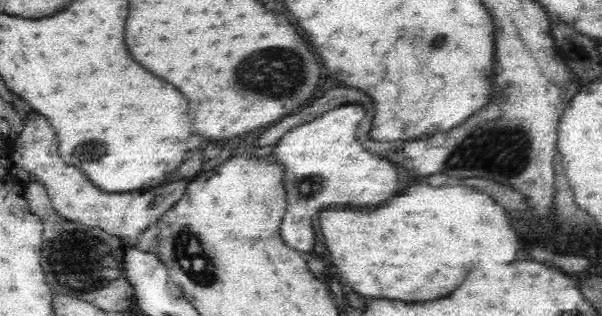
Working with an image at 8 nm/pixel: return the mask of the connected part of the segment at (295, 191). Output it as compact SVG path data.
M343 104L329 110L321 118L297 126L283 136L271 159L283 166L283 184L286 192L287 214L283 218L281 236L289 248L309 252L315 248L313 216L331 204L379 204L393 196L397 186L395 170L389 162L373 156L357 142L357 130L365 116L359 104Z

